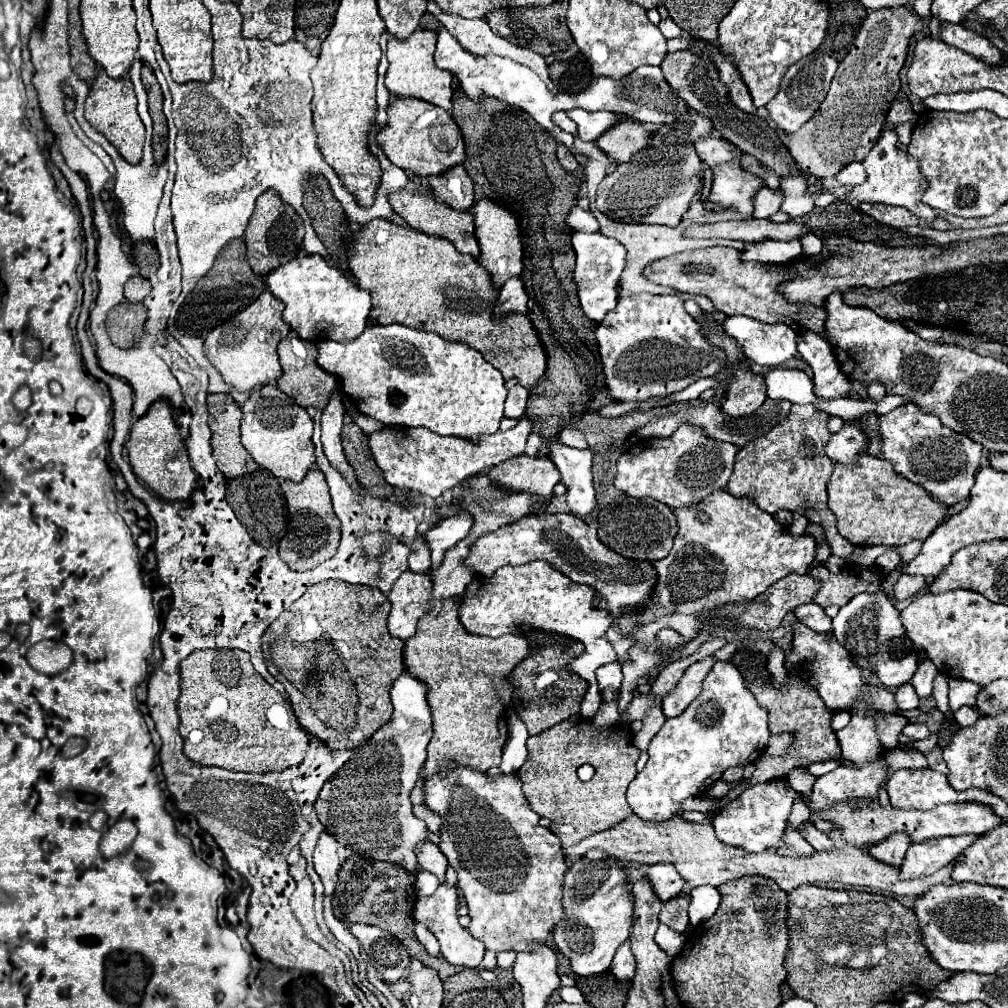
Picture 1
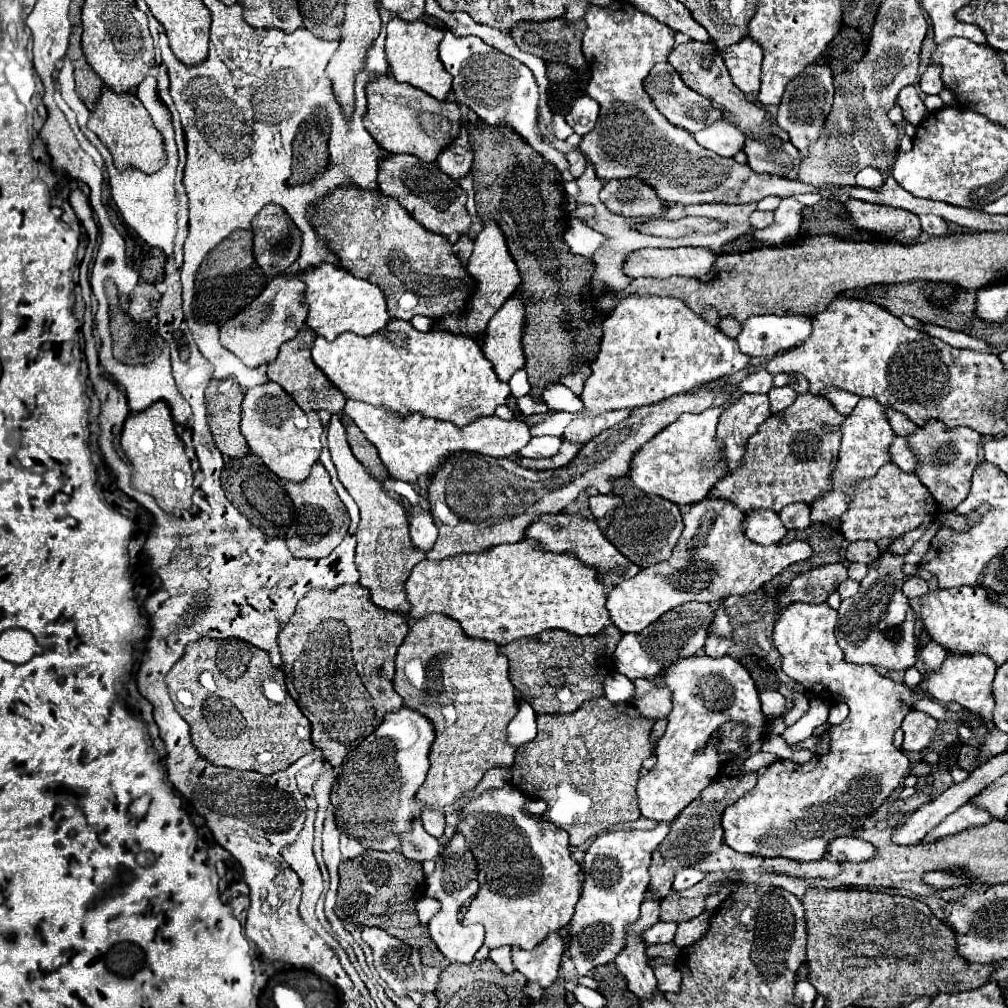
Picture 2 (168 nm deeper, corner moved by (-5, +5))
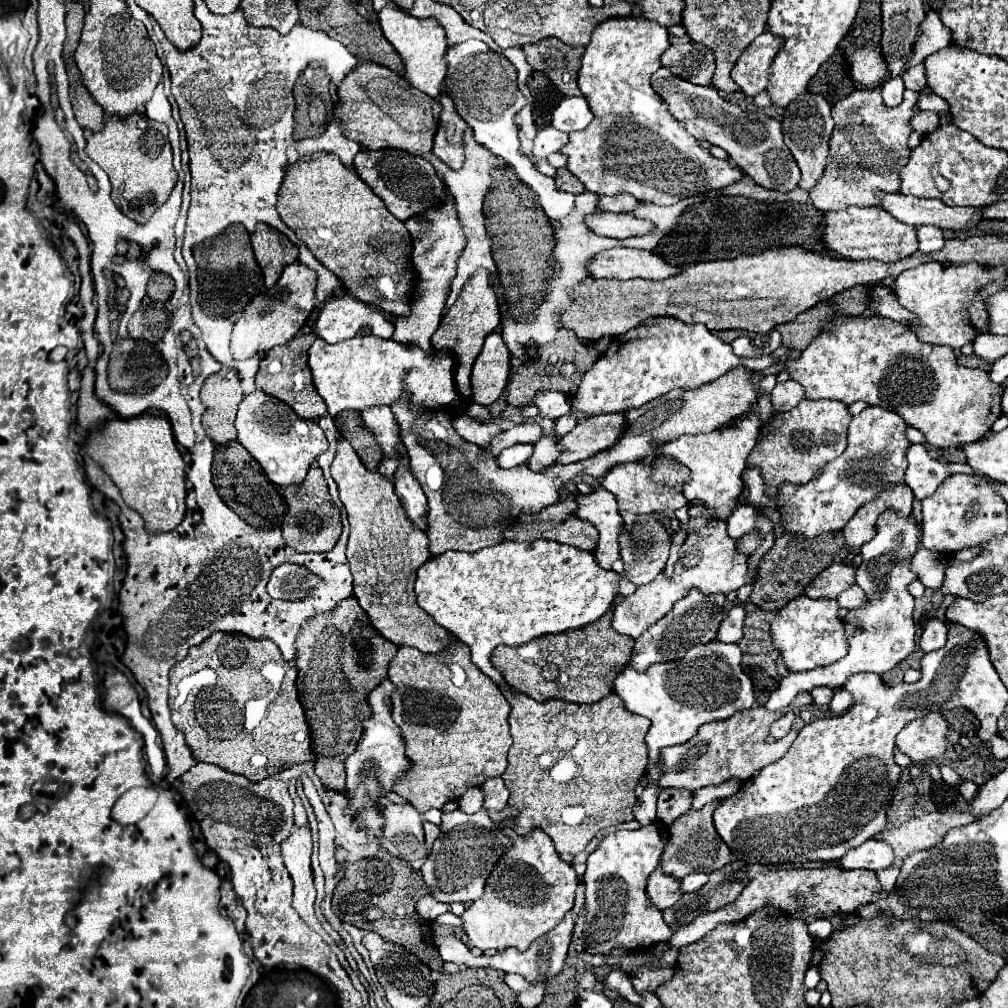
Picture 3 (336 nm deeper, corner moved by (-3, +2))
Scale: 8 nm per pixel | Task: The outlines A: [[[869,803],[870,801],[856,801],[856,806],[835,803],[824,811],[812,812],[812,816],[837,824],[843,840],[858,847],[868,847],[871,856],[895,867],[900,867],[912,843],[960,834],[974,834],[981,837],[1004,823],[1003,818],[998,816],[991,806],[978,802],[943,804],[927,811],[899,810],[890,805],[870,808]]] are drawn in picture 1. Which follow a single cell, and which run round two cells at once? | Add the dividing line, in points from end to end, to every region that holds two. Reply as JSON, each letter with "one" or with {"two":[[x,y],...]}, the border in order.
{"A":{"two":[[912,842],[903,831],[895,831],[868,847]]}}

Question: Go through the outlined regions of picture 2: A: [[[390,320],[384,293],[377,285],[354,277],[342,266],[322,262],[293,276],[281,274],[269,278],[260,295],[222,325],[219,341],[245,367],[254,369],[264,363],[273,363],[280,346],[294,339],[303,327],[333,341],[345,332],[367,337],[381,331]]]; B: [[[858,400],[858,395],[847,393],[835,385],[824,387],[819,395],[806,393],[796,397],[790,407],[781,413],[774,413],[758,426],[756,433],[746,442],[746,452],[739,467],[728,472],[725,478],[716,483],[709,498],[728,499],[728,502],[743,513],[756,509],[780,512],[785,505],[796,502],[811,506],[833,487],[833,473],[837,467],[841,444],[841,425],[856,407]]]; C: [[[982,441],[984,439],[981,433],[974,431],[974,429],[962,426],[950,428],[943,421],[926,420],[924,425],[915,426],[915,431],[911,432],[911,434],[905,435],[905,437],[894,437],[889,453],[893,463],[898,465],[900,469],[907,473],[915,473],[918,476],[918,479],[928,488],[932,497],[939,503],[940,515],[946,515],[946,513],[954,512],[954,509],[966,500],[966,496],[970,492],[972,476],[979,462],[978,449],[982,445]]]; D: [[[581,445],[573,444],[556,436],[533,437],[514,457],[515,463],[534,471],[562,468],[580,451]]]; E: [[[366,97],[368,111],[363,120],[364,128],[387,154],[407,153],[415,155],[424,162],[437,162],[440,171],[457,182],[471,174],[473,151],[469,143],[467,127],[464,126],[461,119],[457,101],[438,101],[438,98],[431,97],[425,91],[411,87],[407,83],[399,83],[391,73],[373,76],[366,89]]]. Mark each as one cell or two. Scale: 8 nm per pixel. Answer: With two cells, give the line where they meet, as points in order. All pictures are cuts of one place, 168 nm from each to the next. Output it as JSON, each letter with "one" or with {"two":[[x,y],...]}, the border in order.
{"A":{"two":[[294,276],[304,283],[302,303],[306,307],[305,326]]},"B":{"two":[[818,396],[825,398],[845,416]]},"C":{"two":[[905,437],[911,453],[917,460],[915,472]]},"D":{"two":[[563,440],[559,450],[551,456],[517,456]]},"E":{"two":[[463,124],[456,138],[436,158],[437,161]]}}

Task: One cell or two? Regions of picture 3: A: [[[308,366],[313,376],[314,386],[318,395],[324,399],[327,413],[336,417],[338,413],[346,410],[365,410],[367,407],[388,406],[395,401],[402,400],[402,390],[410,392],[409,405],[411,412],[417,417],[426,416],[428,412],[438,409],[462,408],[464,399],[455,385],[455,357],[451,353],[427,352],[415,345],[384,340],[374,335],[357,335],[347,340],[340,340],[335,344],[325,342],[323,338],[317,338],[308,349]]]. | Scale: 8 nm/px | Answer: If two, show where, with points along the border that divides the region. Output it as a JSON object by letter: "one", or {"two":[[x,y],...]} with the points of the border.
{"A":"one"}

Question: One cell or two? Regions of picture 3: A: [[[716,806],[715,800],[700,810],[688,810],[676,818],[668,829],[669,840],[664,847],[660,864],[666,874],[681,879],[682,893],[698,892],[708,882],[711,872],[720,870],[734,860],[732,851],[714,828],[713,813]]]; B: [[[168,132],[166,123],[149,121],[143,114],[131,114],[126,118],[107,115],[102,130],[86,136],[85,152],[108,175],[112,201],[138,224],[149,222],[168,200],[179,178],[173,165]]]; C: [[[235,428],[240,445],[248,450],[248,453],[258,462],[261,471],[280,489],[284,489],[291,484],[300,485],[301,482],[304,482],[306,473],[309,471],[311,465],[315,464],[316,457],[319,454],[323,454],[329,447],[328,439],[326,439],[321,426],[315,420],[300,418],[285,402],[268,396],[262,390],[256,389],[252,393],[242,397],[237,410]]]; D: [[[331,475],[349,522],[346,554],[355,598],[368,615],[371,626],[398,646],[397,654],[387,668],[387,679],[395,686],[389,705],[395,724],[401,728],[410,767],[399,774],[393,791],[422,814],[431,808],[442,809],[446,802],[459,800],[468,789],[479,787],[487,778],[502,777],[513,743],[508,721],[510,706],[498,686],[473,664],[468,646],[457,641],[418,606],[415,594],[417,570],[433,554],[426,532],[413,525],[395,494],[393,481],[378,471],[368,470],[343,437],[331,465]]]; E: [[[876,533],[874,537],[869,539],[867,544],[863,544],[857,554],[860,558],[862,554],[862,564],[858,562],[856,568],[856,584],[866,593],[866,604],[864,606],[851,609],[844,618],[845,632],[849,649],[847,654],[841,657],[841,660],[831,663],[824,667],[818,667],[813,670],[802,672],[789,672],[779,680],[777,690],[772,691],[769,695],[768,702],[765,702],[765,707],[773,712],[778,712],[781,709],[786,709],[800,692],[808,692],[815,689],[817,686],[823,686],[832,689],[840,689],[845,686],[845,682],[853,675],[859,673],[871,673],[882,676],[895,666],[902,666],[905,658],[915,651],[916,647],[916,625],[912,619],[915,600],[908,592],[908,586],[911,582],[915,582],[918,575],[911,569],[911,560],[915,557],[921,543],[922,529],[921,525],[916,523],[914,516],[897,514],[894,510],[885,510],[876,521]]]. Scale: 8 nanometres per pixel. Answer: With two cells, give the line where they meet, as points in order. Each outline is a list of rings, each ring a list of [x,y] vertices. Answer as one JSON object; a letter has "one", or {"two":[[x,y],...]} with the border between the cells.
{"A":{"two":[[708,875],[700,871],[688,873],[680,878]]},"B":"one","C":"one","D":{"two":[[456,641],[437,653],[428,653],[407,645],[398,647]]},"E":"one"}

